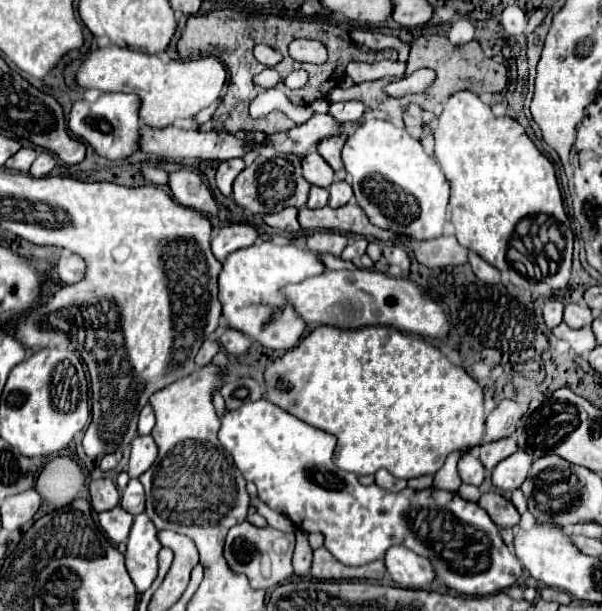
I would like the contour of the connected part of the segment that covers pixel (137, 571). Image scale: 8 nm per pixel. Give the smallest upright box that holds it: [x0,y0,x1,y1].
[125,513,161,595]

